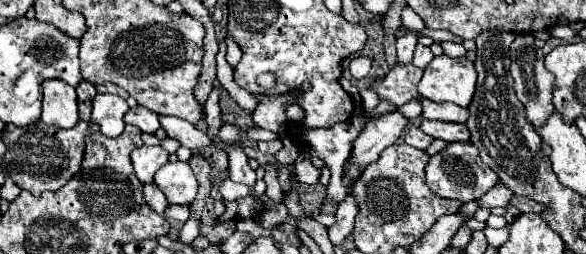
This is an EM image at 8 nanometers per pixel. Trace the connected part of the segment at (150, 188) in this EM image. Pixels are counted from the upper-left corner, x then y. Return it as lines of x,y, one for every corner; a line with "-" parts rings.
145,184
143,188
143,198
145,198
145,204
149,204
149,208
153,208
153,212
157,214
165,214
165,208
169,206
169,202
165,200
165,194
157,188
157,184

